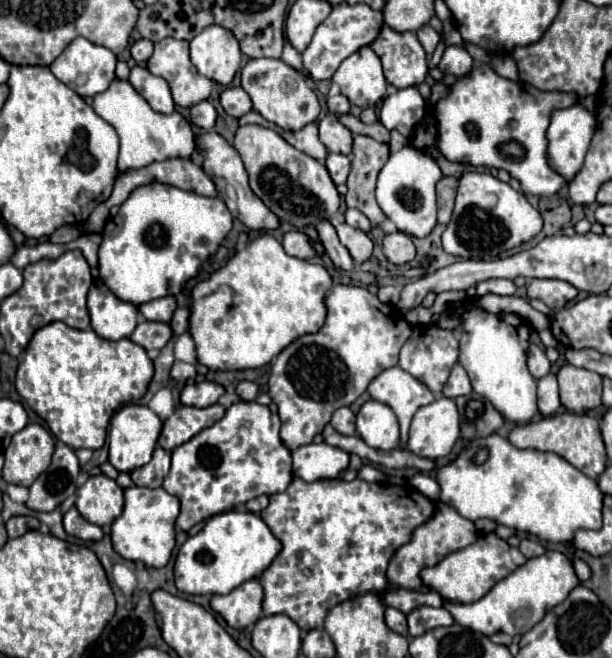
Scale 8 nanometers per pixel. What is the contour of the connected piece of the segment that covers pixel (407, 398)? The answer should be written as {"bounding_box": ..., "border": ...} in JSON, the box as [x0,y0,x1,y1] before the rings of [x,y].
{"bounding_box":[367,367,435,449],"border":[[[391,367],[391,369],[381,371],[381,375],[377,375],[373,383],[369,383],[367,391],[373,399],[389,405],[395,411],[399,425],[401,425],[399,449],[407,449],[405,443],[407,443],[407,431],[409,431],[411,417],[421,405],[431,403],[435,395],[427,389],[425,383],[421,383],[419,379],[415,379],[401,367]]]}

